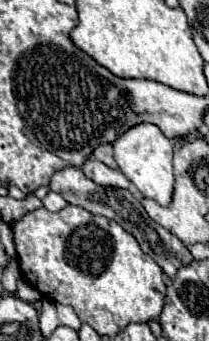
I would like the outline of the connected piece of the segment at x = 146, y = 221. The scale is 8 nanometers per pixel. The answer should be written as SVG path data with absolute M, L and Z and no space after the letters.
M63 168L59 172L53 174L51 182L49 182L49 190L61 194L69 204L75 204L75 206L81 206L93 214L101 214L109 220L115 220L119 226L123 226L127 232L131 232L135 236L135 240L141 244L143 252L149 254L159 266L161 270L169 276L169 278L175 278L177 270L183 268L183 266L189 266L193 262L193 256L189 252L189 248L177 238L173 236L169 230L165 230L163 226L159 226L157 222L153 222L143 204L129 192L129 190L119 190L119 188L105 188L101 184L95 184L93 180L89 180L83 170L79 168Z

